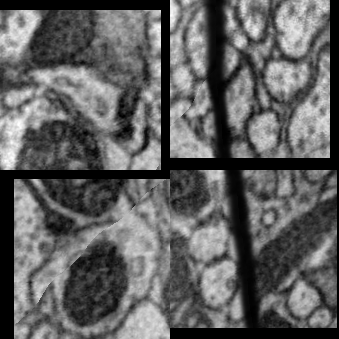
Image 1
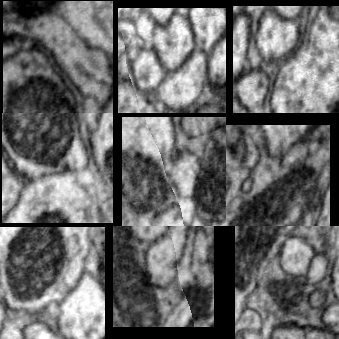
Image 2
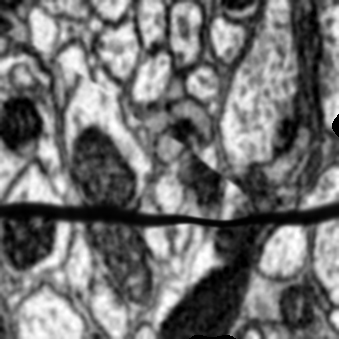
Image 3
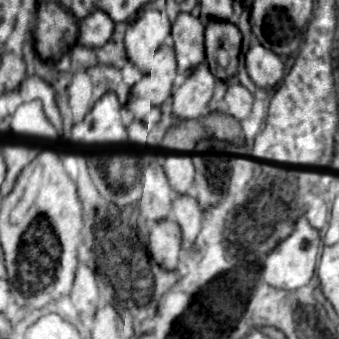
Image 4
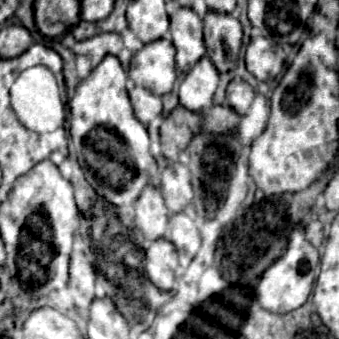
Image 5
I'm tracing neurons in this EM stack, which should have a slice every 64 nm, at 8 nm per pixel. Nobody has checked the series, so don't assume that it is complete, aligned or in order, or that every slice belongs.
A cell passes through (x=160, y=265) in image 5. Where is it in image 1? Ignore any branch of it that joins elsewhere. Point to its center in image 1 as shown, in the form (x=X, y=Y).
(x=218, y=280)

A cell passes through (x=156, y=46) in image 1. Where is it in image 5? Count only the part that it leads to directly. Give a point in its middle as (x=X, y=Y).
(x=96, y=7)

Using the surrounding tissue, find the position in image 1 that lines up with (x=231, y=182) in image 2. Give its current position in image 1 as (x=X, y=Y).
(x=253, y=213)

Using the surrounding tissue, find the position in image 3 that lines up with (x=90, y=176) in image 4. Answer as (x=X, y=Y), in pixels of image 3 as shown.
(x=78, y=188)

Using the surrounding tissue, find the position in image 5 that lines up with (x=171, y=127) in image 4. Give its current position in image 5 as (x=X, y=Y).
(x=173, y=123)

